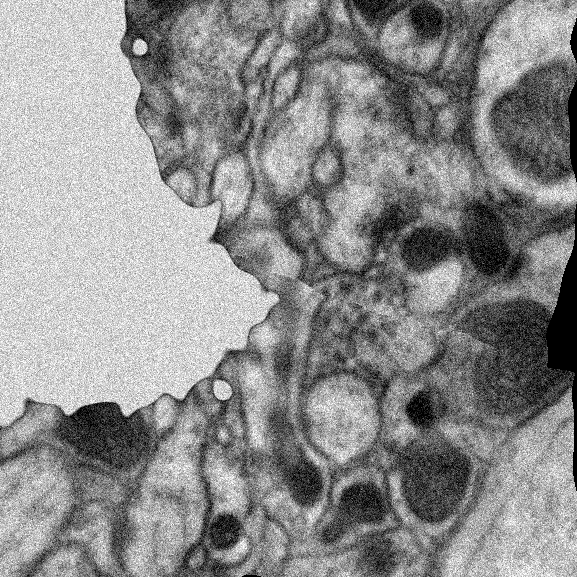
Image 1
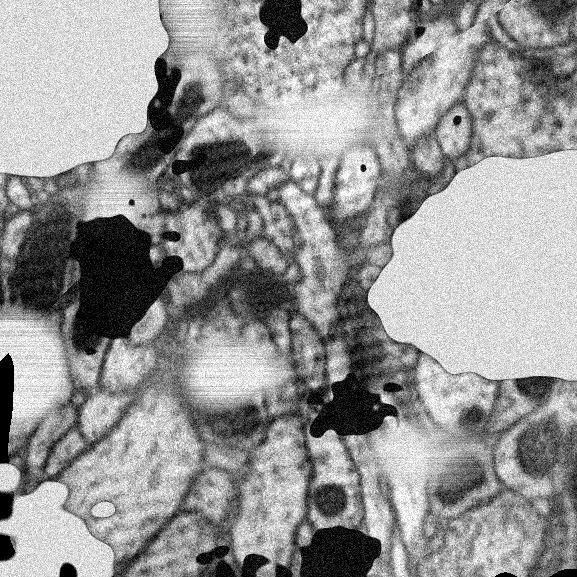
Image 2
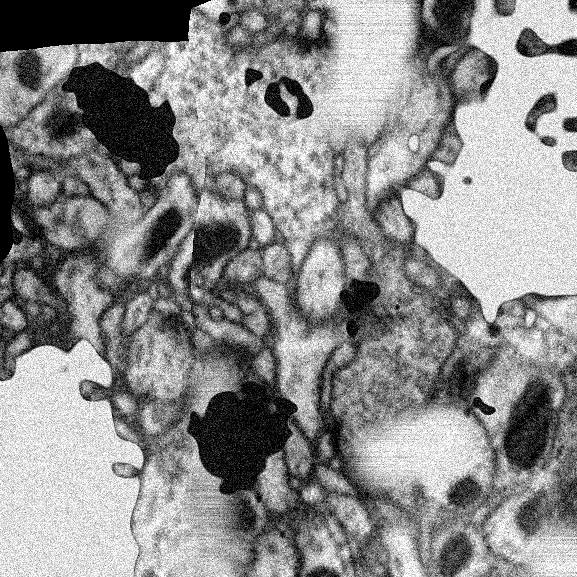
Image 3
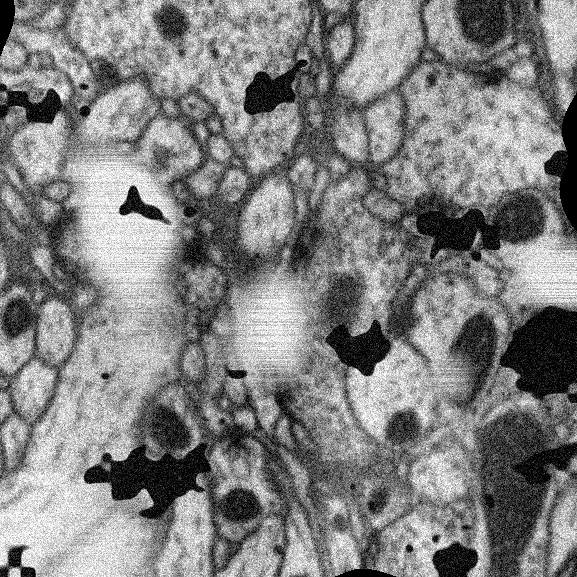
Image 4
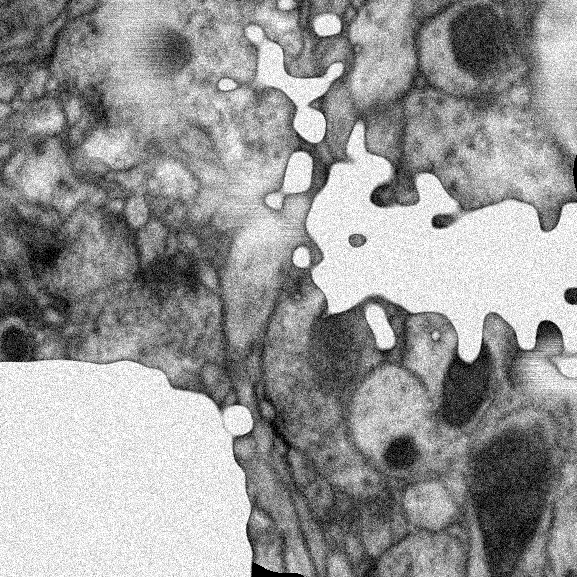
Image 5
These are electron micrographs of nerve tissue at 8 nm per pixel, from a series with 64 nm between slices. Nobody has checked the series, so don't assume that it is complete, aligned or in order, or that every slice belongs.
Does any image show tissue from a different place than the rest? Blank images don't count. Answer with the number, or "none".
none

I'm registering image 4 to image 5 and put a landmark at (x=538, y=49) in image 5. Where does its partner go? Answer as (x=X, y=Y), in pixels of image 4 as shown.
(x=546, y=25)

